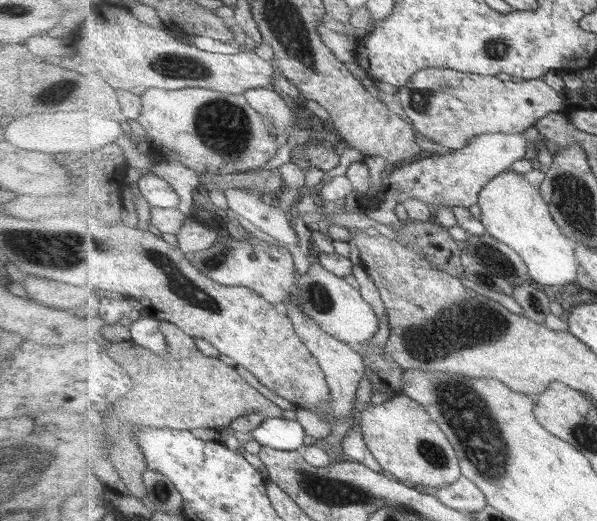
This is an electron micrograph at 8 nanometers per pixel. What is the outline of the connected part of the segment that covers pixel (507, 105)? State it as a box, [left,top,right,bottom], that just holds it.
[397,69,568,150]

